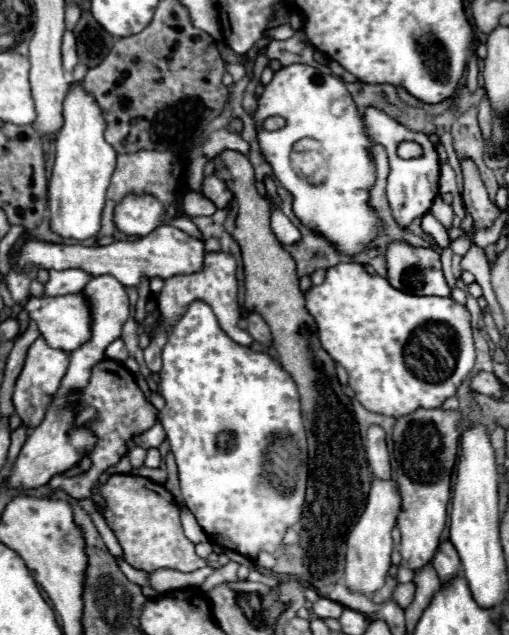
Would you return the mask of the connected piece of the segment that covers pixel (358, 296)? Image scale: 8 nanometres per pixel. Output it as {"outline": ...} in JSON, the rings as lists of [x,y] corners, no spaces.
{"outline":[[[336,264],[326,270],[320,286],[306,292],[306,308],[314,316],[320,342],[324,350],[346,368],[348,384],[352,386],[360,404],[384,416],[406,416],[418,408],[440,408],[442,402],[454,396],[460,382],[474,366],[474,338],[470,326],[470,312],[452,296],[412,296],[390,286],[378,274],[368,274],[362,264]]]}

